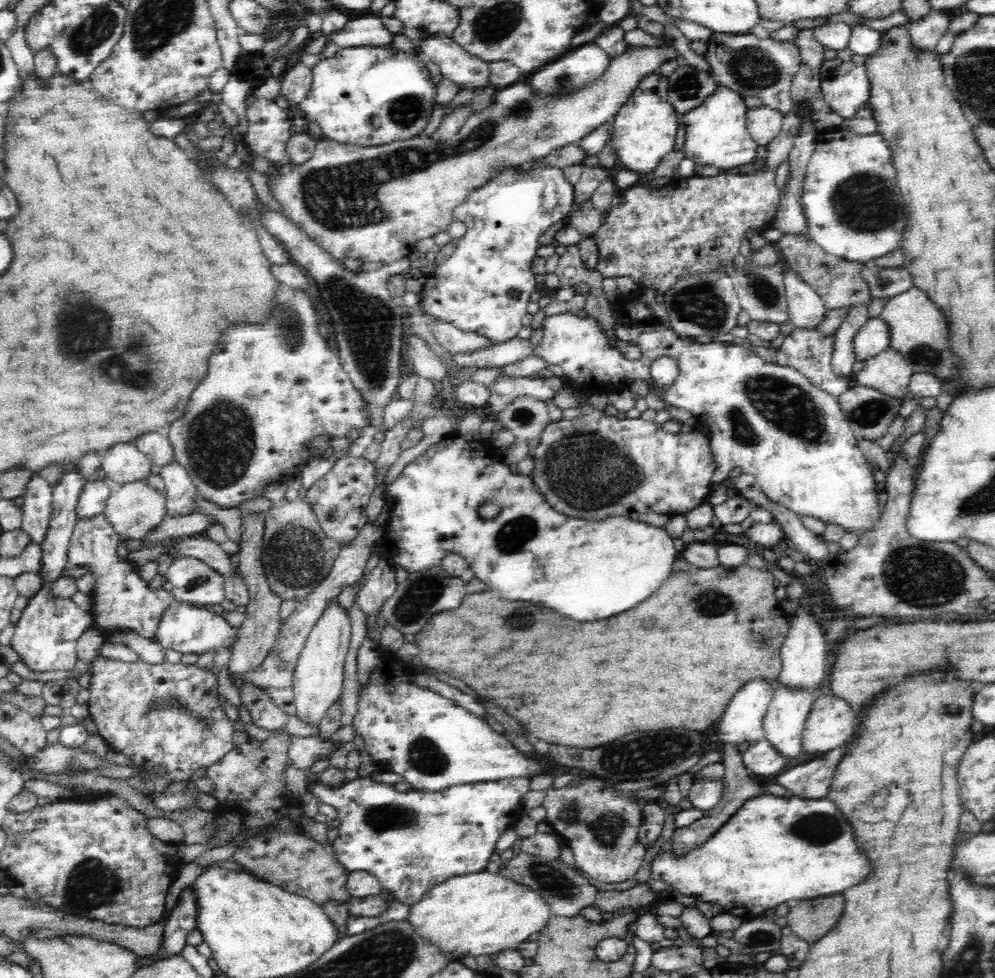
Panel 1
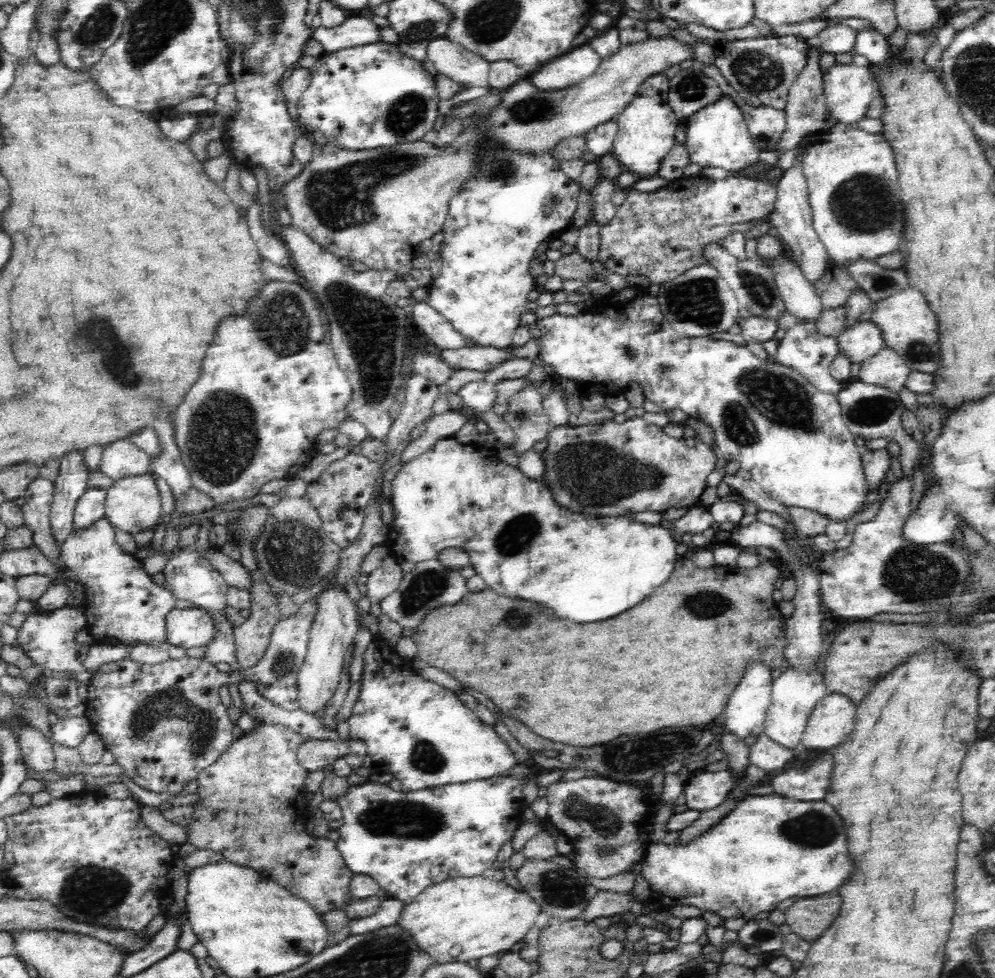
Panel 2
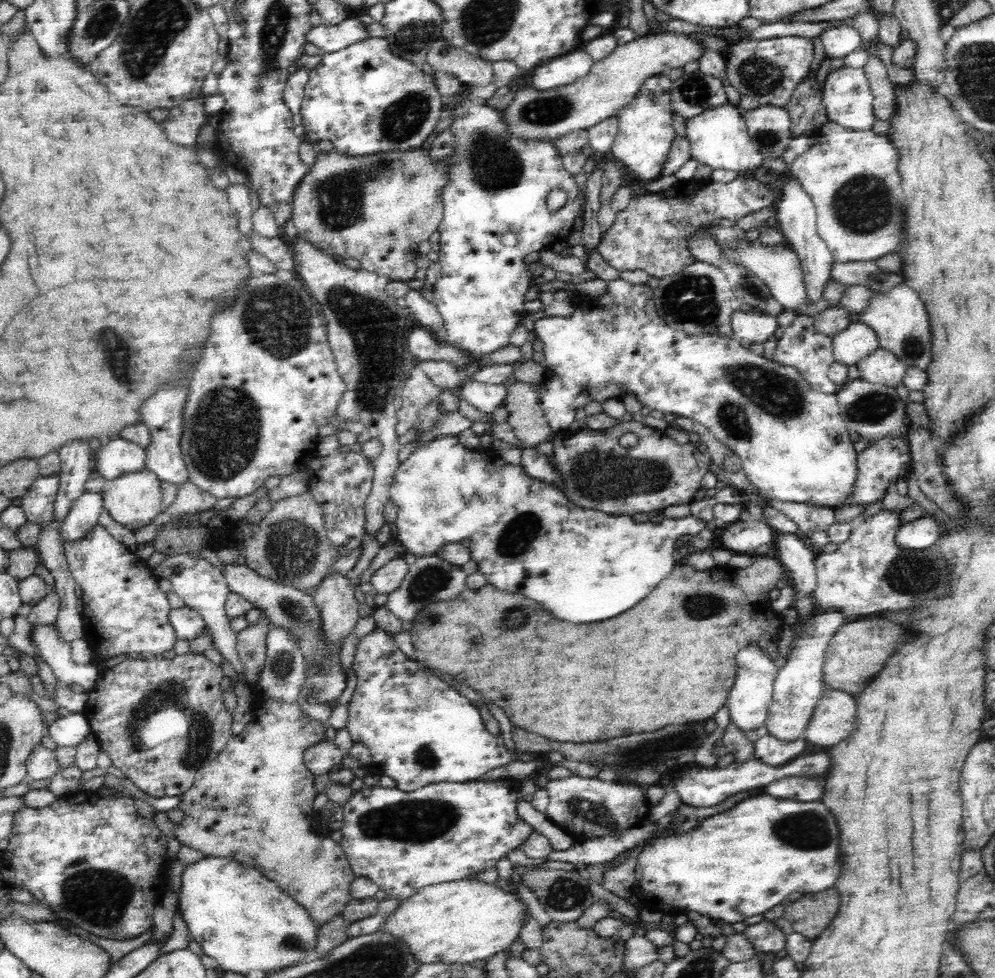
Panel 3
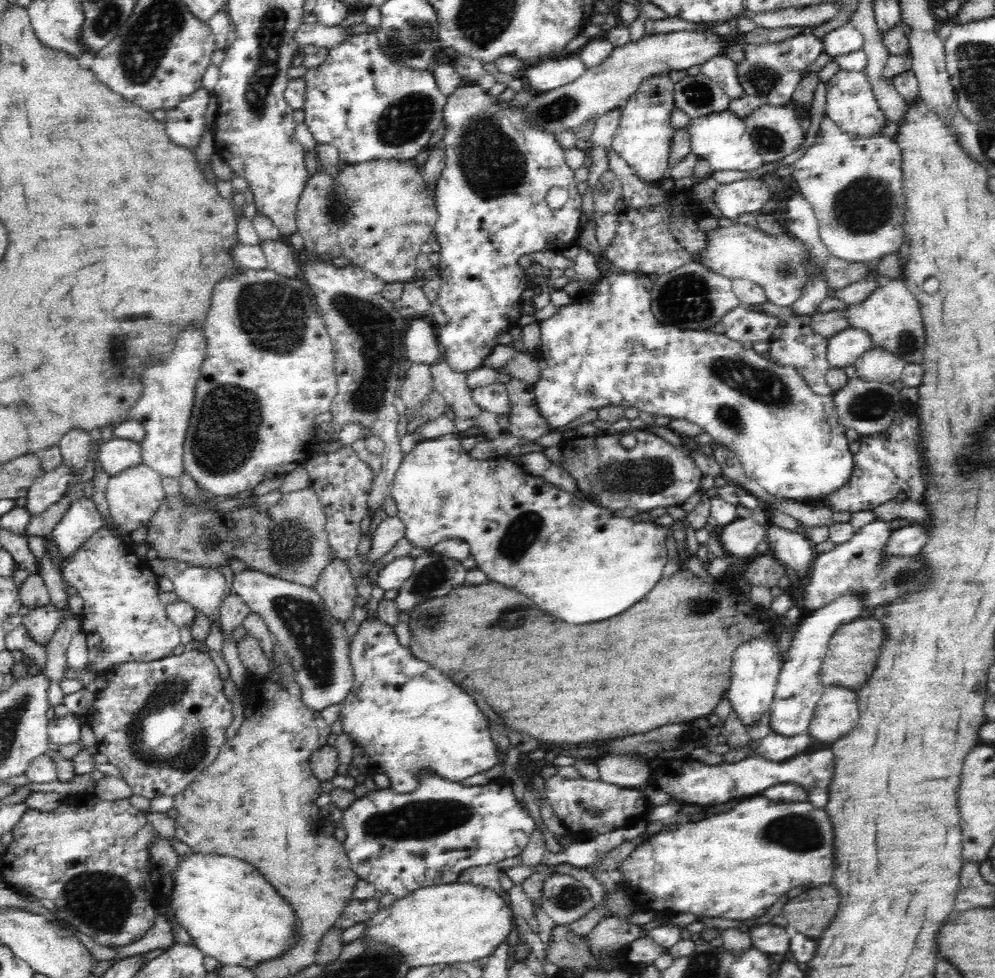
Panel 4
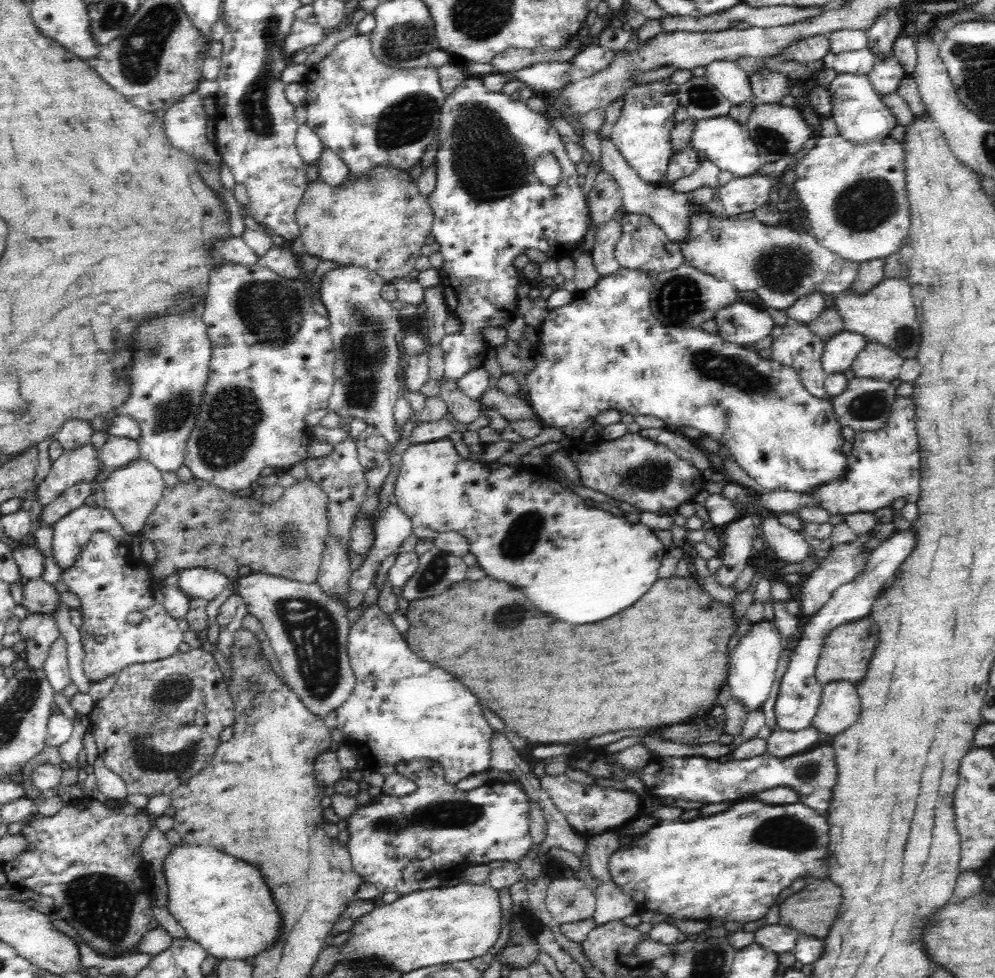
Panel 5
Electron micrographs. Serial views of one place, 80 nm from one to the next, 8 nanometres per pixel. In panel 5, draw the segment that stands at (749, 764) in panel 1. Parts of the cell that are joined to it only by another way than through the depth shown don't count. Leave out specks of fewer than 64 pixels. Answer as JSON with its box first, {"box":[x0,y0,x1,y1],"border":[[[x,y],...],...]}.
{"box":[766,726,820,757],"border":[[[814,726],[795,732],[774,730],[766,739],[766,750],[770,756],[788,757],[810,750],[820,734]]]}

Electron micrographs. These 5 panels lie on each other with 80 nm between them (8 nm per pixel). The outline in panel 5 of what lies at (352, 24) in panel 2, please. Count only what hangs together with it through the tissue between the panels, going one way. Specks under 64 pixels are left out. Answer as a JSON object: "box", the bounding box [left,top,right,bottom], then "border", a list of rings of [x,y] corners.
{"box":[282,21,326,56],"border":[[[295,21],[291,26],[290,34],[282,42],[282,53],[287,56],[294,56],[301,52],[306,46],[316,46],[326,38],[324,27],[318,23]]]}

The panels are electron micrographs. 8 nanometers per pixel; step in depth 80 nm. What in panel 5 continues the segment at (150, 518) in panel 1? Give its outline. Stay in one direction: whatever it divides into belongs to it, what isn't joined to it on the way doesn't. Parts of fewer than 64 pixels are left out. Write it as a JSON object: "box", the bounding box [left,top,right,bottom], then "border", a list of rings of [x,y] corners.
{"box":[103,458,165,534],"border":[[[136,458],[130,461],[130,464],[124,464],[116,470],[108,471],[103,486],[105,507],[130,534],[142,532],[148,516],[158,506],[165,489],[162,472],[141,458]]]}

